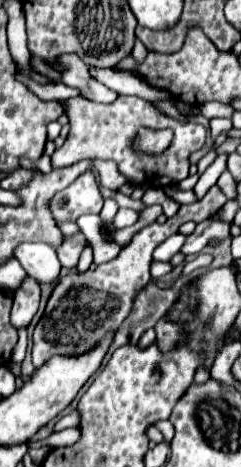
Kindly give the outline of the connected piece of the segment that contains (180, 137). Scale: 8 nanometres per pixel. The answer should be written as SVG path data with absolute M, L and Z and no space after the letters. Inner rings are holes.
M119 96L113 104L95 104L85 98L71 98L67 100L67 116L71 124L71 132L67 142L55 150L51 156L53 168L65 168L73 166L81 160L101 158L101 160L115 160L119 170L133 182L133 184L147 184L147 186L169 186L179 184L189 176L189 156L203 148L207 130L201 124L195 124L191 120L181 122L171 116L163 116L153 108L151 102L141 100L137 96ZM141 128L169 128L173 130L173 144L157 154L157 156L145 156L145 152L133 150L133 140Z

